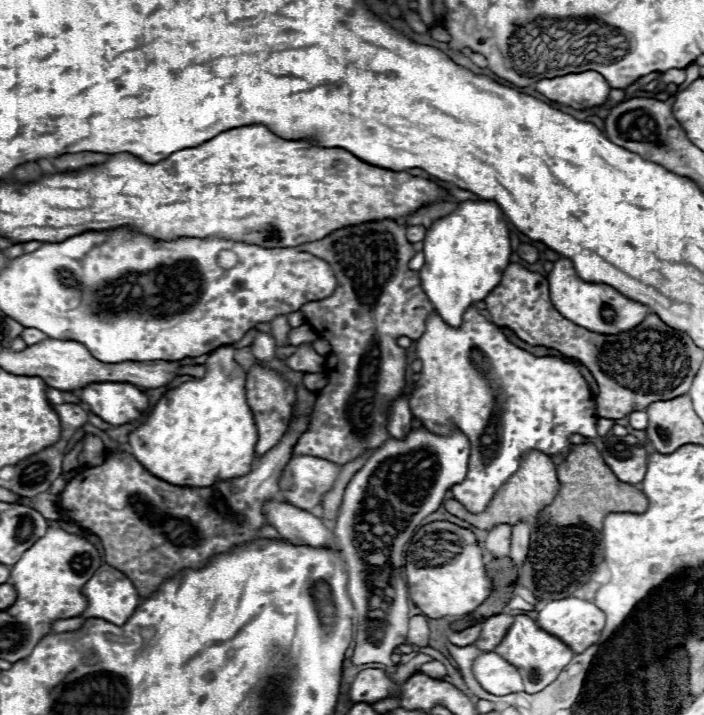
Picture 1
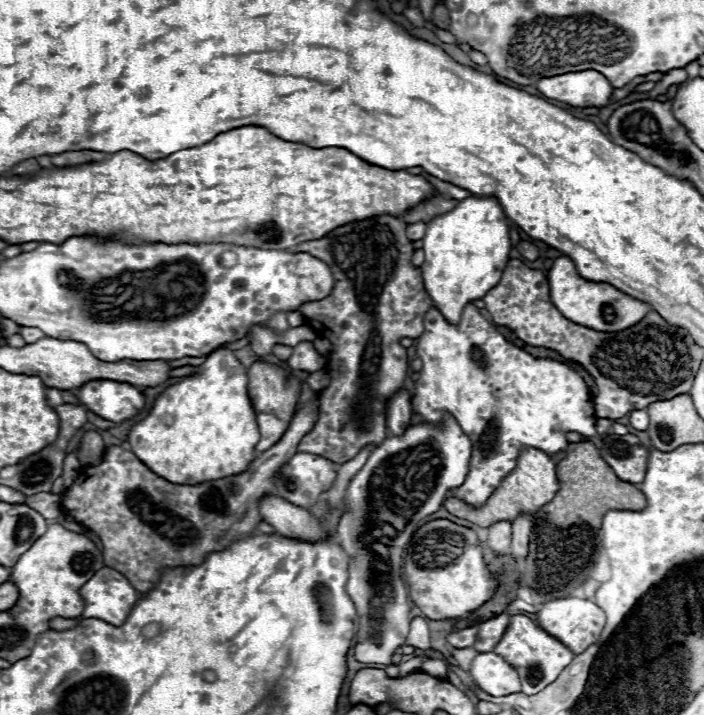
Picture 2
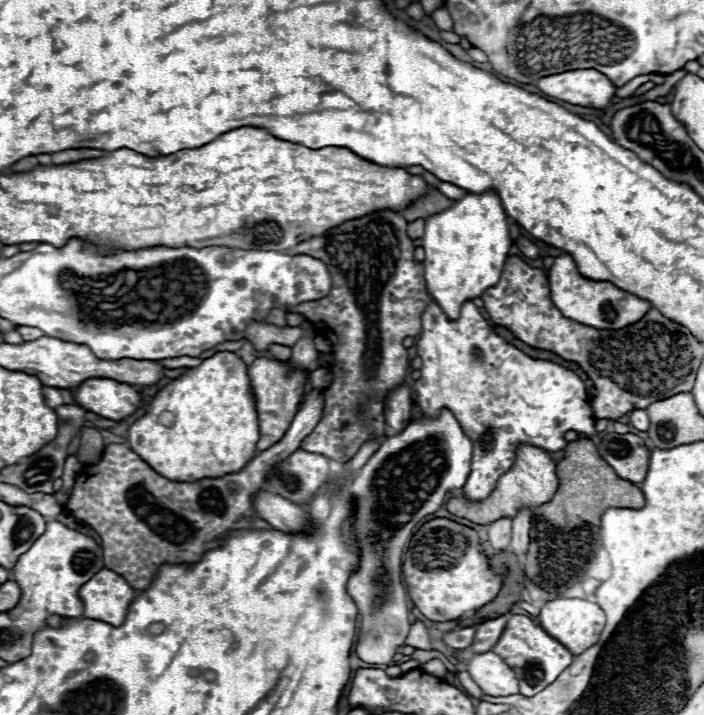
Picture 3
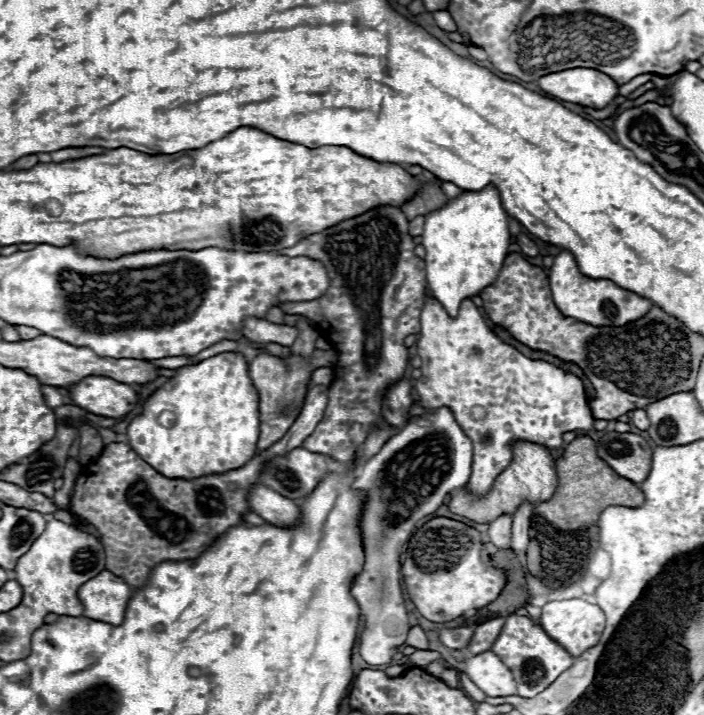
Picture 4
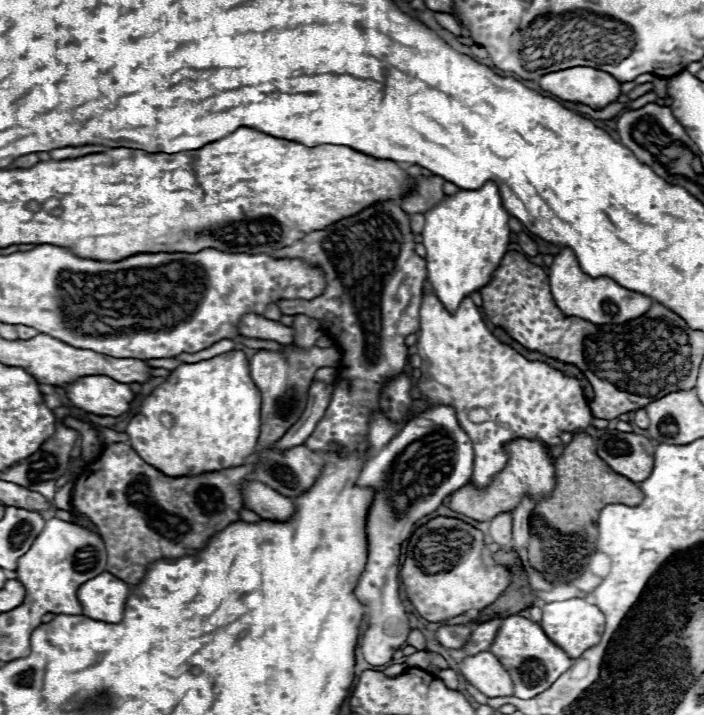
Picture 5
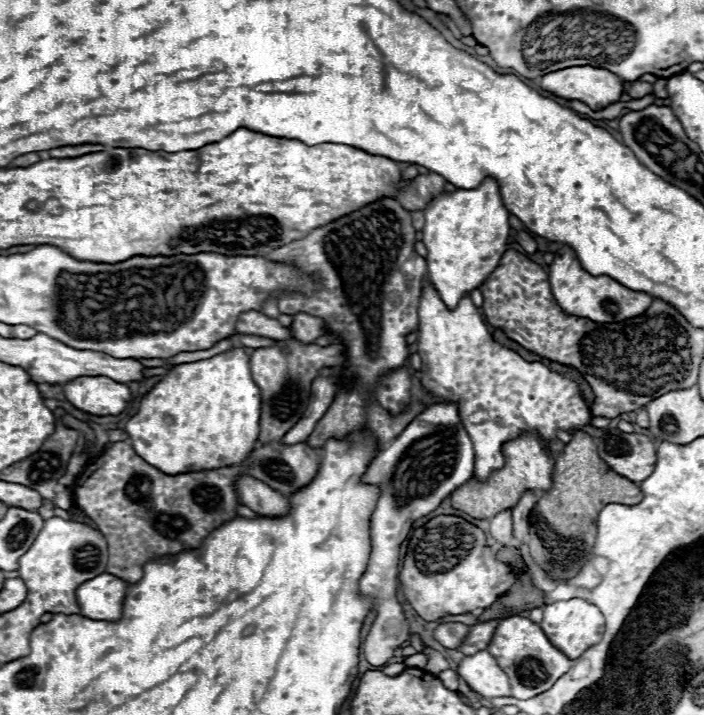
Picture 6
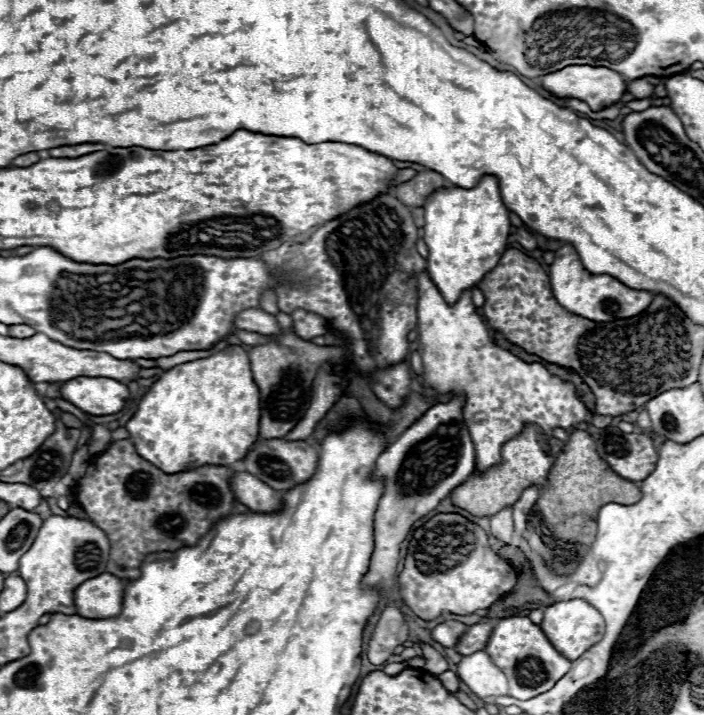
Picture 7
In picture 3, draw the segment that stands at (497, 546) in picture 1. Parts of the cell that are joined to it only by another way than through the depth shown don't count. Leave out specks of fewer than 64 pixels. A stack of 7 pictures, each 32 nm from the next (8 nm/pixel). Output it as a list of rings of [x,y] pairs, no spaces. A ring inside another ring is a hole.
[[[500,518],[488,526],[488,544],[496,552],[508,552],[510,550],[510,528],[512,528],[510,518]]]

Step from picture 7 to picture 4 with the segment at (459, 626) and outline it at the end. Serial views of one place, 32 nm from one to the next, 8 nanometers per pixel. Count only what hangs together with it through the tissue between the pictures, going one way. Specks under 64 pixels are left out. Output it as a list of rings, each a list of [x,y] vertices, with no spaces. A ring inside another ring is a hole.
[[[462,626],[462,628],[452,628],[452,630],[442,630],[440,640],[444,646],[460,650],[460,648],[468,646],[468,642],[472,640],[472,634],[474,634],[474,628]]]

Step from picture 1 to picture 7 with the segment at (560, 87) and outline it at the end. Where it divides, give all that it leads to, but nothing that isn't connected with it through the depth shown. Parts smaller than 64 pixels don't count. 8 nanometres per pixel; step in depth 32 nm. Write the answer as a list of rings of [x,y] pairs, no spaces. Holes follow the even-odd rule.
[[[566,66],[558,72],[542,76],[542,88],[558,98],[576,98],[592,110],[616,104],[626,92],[624,78],[602,66]]]

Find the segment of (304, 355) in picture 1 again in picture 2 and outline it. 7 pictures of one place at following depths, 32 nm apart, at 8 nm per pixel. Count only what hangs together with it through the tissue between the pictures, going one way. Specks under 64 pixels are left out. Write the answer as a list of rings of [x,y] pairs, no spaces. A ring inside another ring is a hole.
[[[300,342],[298,346],[294,346],[294,352],[292,356],[286,360],[286,364],[292,368],[292,370],[304,370],[304,372],[318,372],[324,368],[326,364],[326,358],[320,356],[312,342]]]

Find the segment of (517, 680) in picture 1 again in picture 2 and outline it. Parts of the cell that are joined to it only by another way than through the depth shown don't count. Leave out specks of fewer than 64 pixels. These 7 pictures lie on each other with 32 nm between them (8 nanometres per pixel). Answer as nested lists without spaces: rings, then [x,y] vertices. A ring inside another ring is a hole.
[[[494,652],[478,654],[470,664],[470,674],[476,684],[492,696],[508,696],[522,690],[516,668]]]

